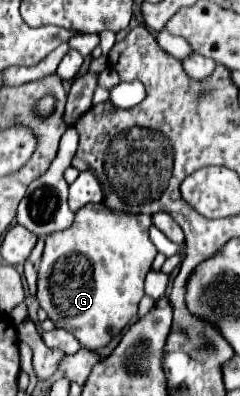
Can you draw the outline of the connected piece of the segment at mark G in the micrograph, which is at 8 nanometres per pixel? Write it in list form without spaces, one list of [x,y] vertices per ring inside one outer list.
[[[87,204],[77,210],[75,222],[67,230],[45,238],[37,282],[39,306],[55,322],[55,326],[69,330],[87,350],[107,346],[137,314],[139,300],[143,298],[143,280],[157,254],[157,248],[149,240],[149,226],[149,214],[127,214],[109,210],[105,204]]]

